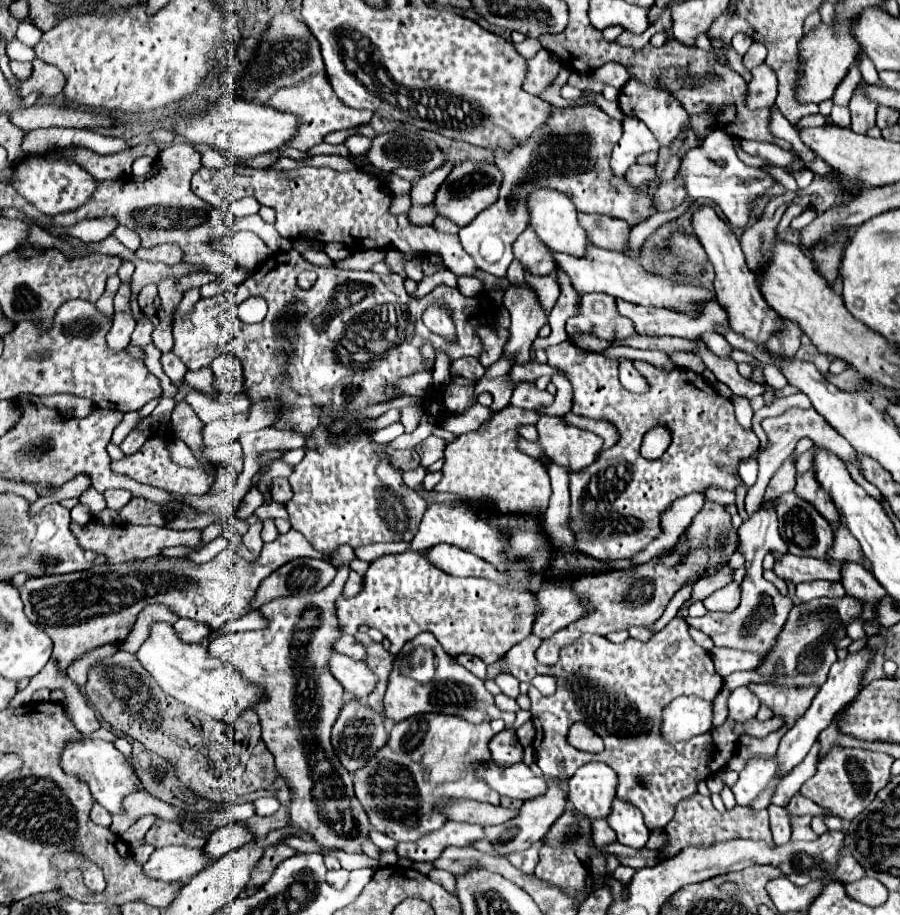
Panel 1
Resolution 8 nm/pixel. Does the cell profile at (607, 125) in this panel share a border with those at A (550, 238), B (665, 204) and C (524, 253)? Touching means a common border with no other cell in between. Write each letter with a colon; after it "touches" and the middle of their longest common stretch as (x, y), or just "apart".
A: touches (550, 187)
B: touches (652, 201)
C: touches (515, 241)

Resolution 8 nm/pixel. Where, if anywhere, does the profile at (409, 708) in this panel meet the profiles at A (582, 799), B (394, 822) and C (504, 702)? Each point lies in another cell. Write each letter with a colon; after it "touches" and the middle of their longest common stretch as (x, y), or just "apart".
A: apart
B: touches (445, 714)
C: touches (499, 709)

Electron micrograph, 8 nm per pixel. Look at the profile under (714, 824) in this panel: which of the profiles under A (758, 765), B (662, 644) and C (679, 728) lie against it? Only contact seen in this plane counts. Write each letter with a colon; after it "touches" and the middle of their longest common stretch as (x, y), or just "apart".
A: touches (743, 805)
B: touches (675, 807)
C: apart

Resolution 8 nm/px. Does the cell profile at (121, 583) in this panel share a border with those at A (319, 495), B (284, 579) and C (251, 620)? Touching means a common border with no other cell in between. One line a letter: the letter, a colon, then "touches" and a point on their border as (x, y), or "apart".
A: touches (309, 542)
B: touches (278, 568)
C: touches (232, 620)

